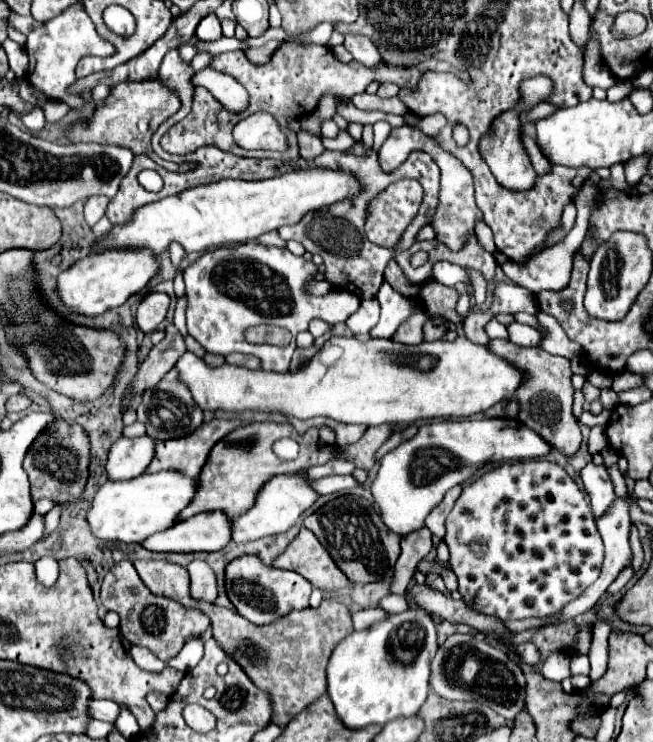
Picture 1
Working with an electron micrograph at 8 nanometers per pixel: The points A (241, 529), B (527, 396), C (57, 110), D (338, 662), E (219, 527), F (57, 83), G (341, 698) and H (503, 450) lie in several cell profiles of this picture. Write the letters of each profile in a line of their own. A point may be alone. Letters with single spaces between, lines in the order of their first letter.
A
B
C
D G
E
F
H

